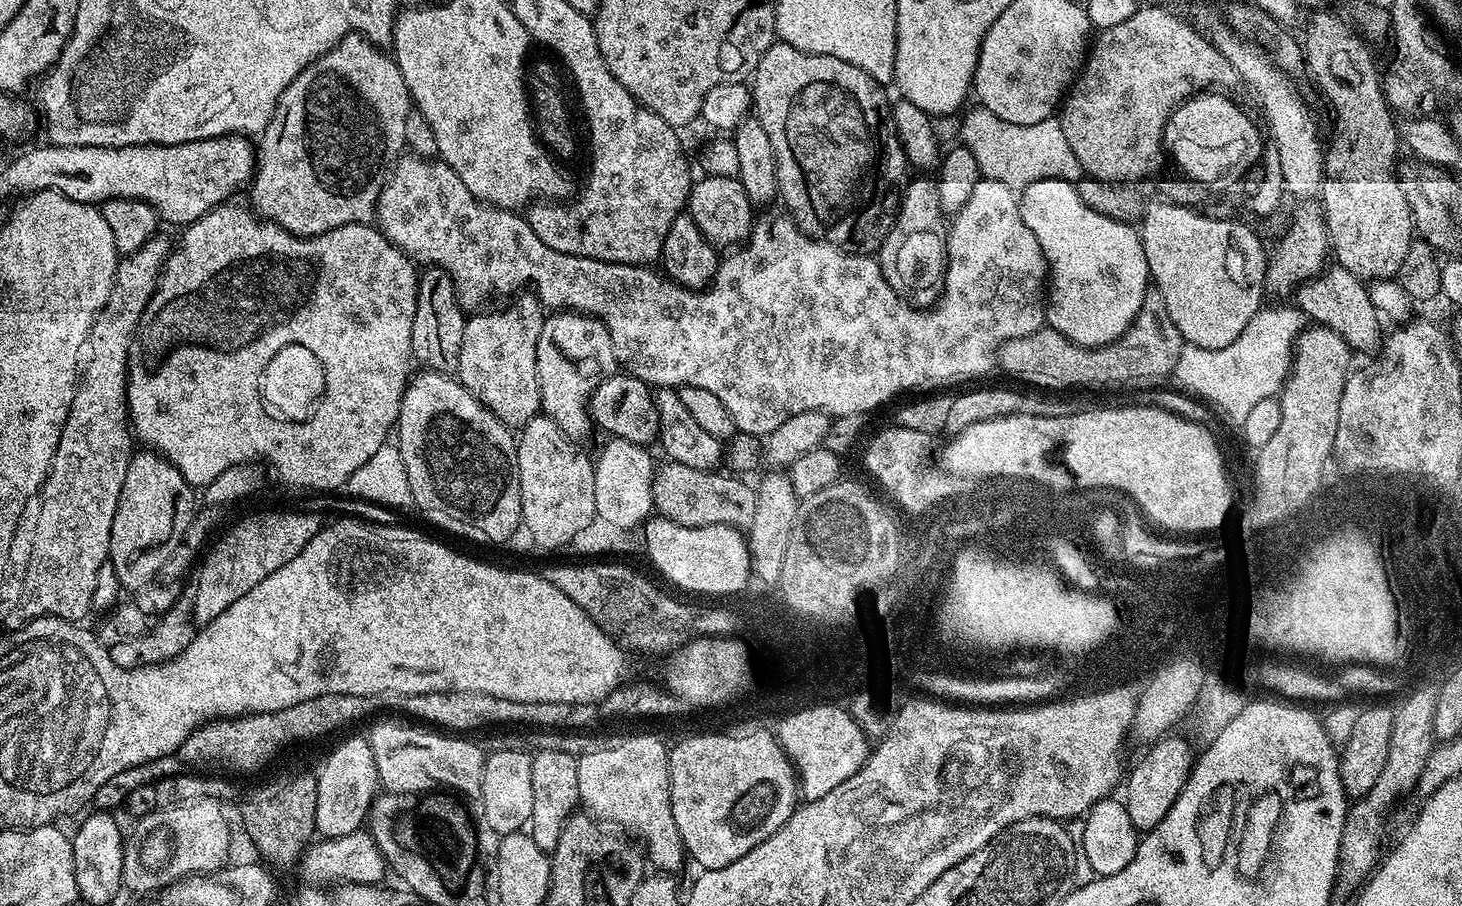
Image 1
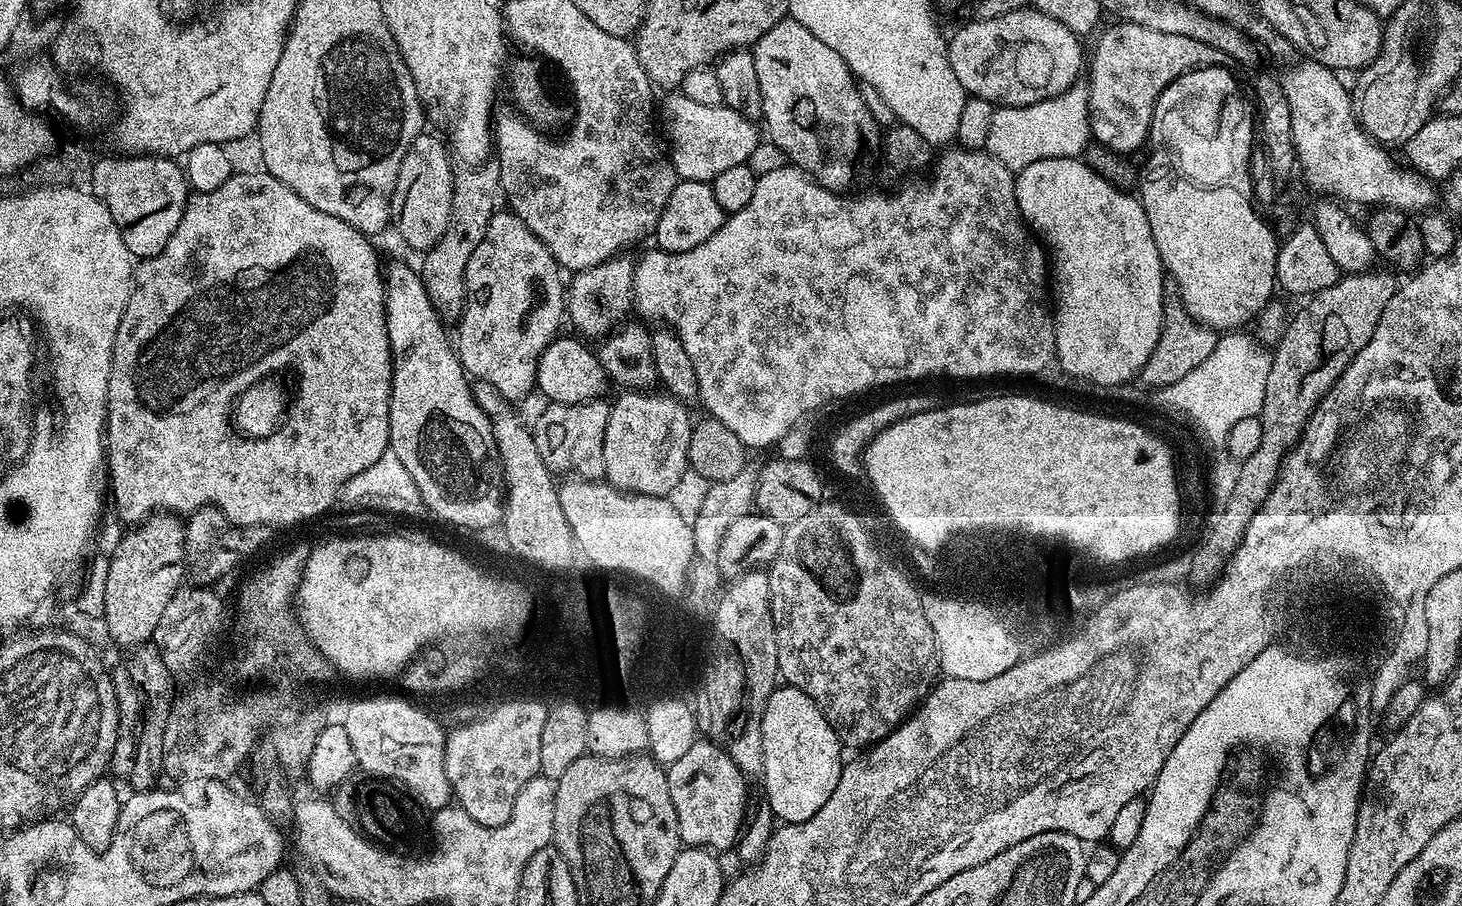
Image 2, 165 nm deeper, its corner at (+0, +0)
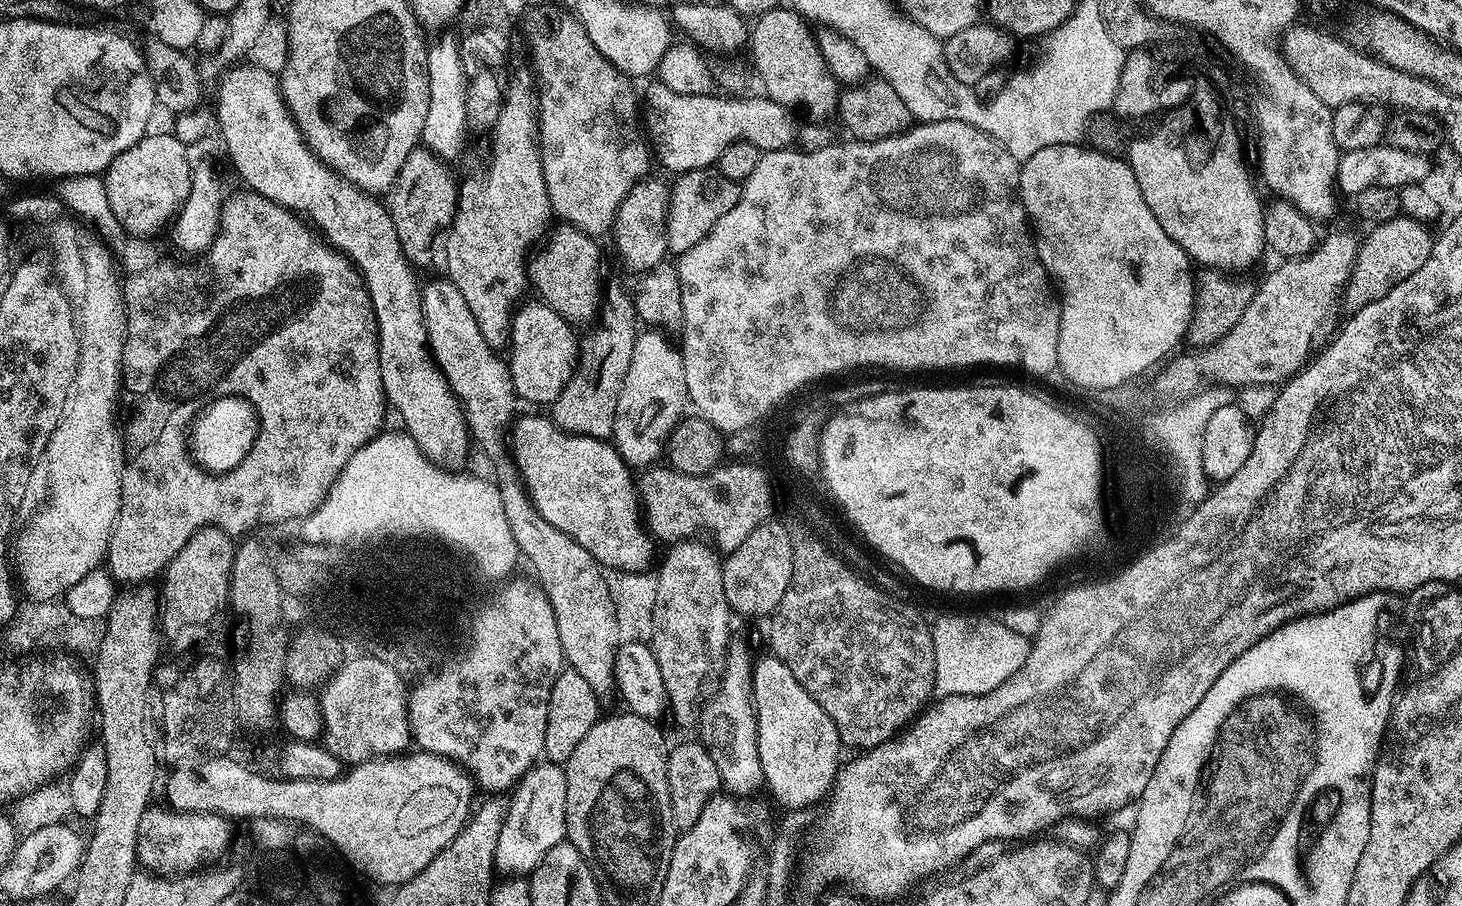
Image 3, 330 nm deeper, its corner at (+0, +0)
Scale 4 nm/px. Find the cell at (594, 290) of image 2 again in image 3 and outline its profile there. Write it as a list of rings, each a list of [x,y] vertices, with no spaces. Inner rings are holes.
[[[646,178],[632,188],[630,194],[616,211],[616,221],[612,223],[610,237],[620,260],[635,274],[649,272],[665,263],[669,255],[666,242],[666,214],[668,213],[669,189],[660,180]]]

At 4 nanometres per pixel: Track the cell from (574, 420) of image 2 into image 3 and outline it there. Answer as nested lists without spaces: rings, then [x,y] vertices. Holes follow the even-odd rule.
[[[616,296],[612,300],[612,308],[605,307],[602,312],[602,321],[604,325],[601,326],[597,332],[592,333],[584,340],[581,339],[578,344],[578,355],[576,357],[576,368],[572,371],[572,377],[570,382],[566,382],[566,386],[562,390],[562,394],[558,394],[556,401],[550,405],[550,419],[557,428],[567,433],[569,436],[588,436],[595,438],[608,438],[611,437],[612,431],[614,430],[614,414],[618,410],[618,394],[622,390],[622,382],[626,378],[626,370],[630,370],[630,354],[634,354],[634,342],[638,335],[638,317],[636,315],[636,306],[631,299],[628,300],[624,296]]]

